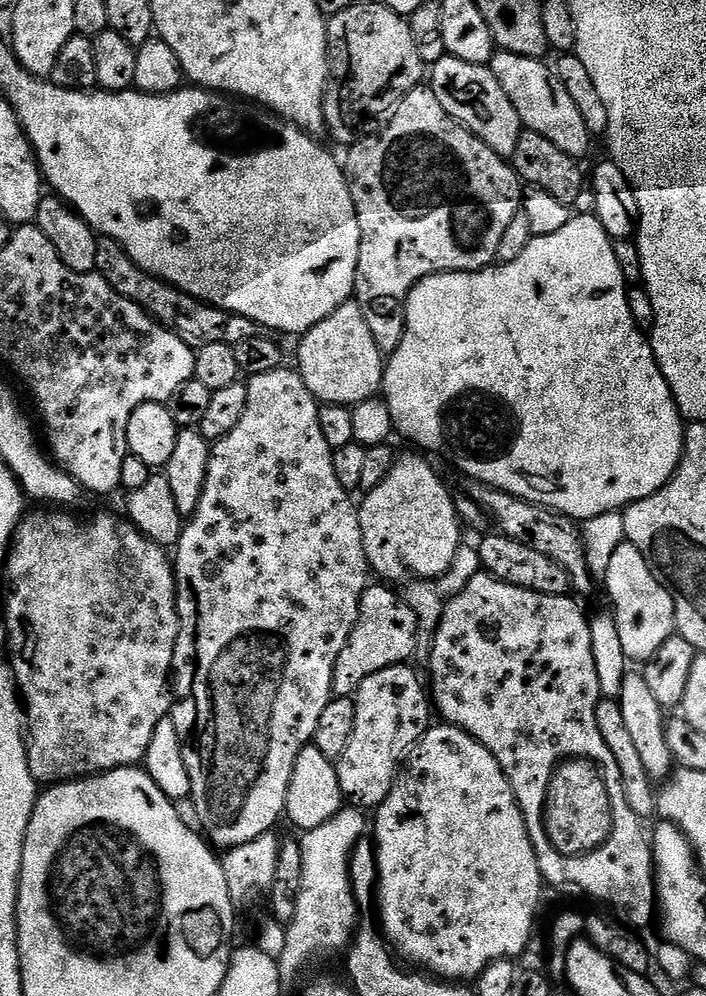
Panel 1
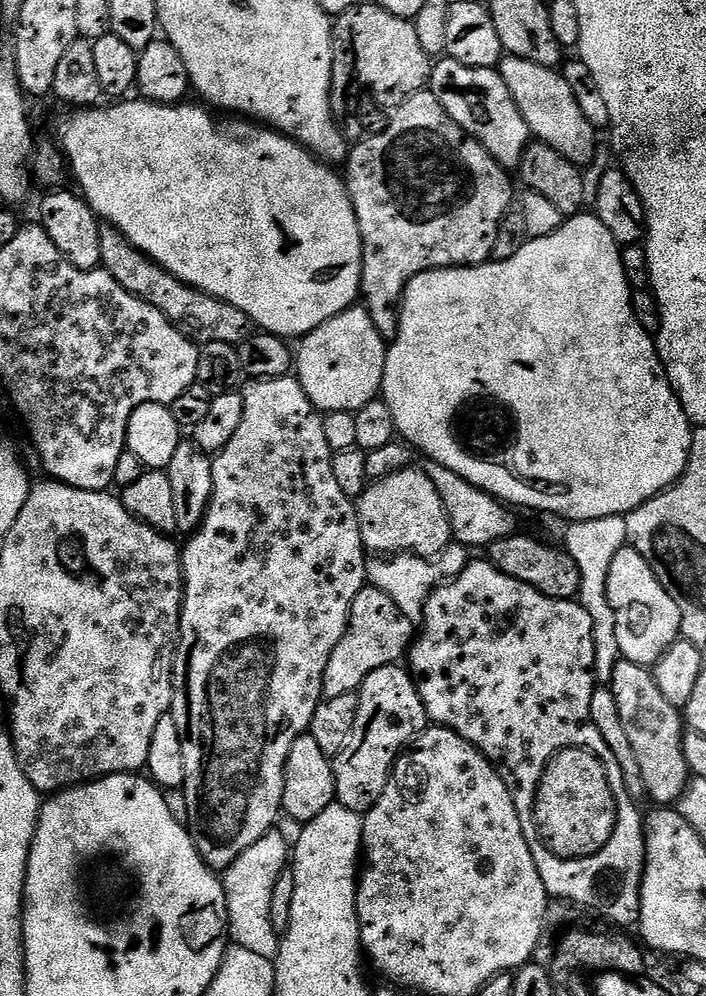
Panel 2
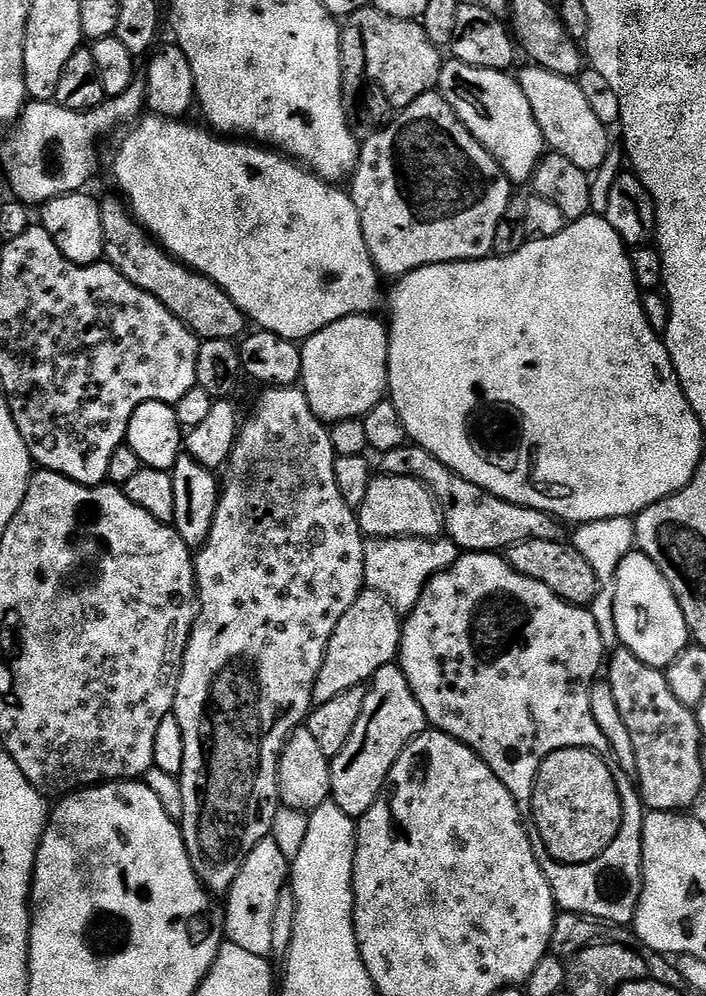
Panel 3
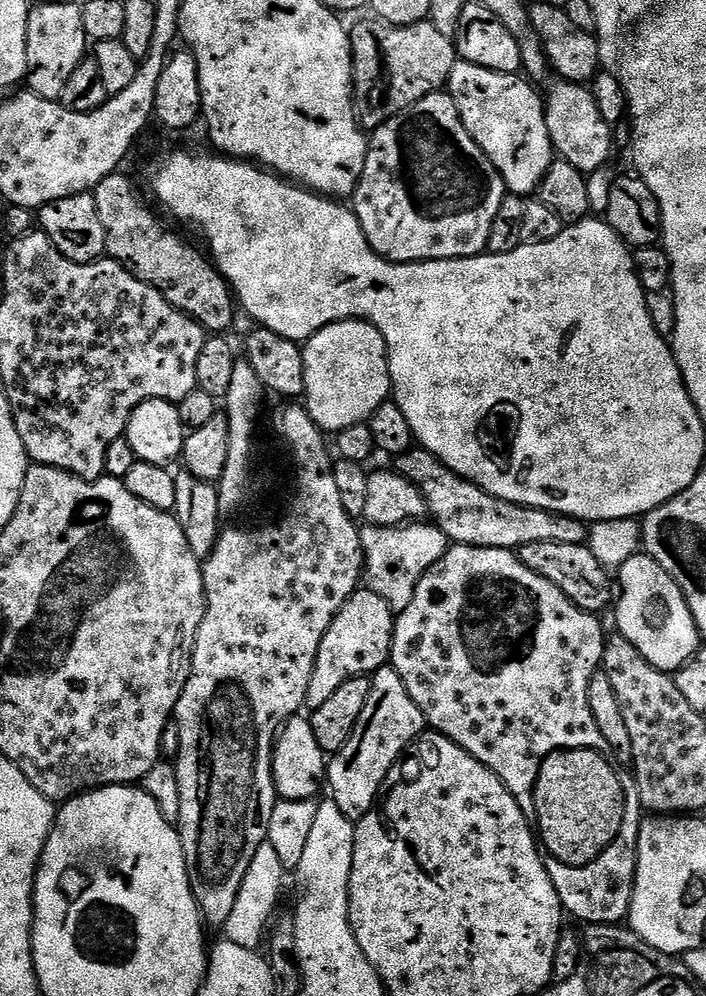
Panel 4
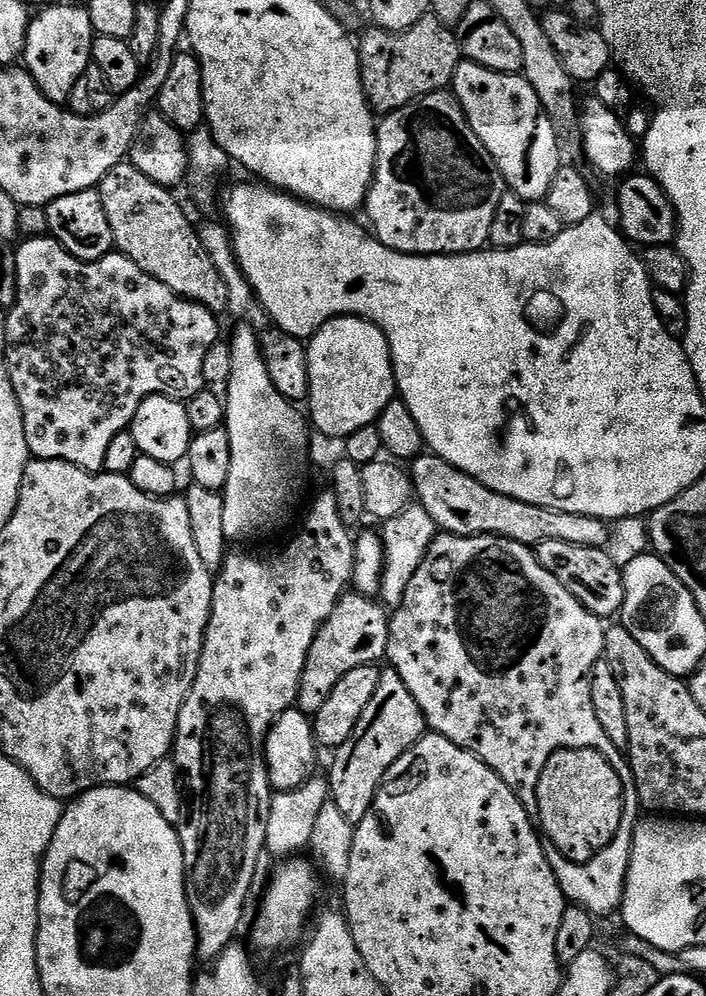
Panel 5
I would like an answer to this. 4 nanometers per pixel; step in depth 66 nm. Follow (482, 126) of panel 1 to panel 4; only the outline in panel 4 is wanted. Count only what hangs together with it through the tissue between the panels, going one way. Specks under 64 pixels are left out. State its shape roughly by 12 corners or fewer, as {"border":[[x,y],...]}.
{"border":[[458,62],[446,91],[470,138],[528,198],[554,159],[541,93]]}

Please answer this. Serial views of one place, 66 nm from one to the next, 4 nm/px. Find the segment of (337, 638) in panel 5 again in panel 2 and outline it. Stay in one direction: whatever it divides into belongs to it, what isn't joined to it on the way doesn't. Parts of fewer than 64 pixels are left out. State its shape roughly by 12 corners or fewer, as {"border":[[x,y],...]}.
{"border":[[366,586],[322,678],[324,699],[359,693],[403,661],[414,625]]}

